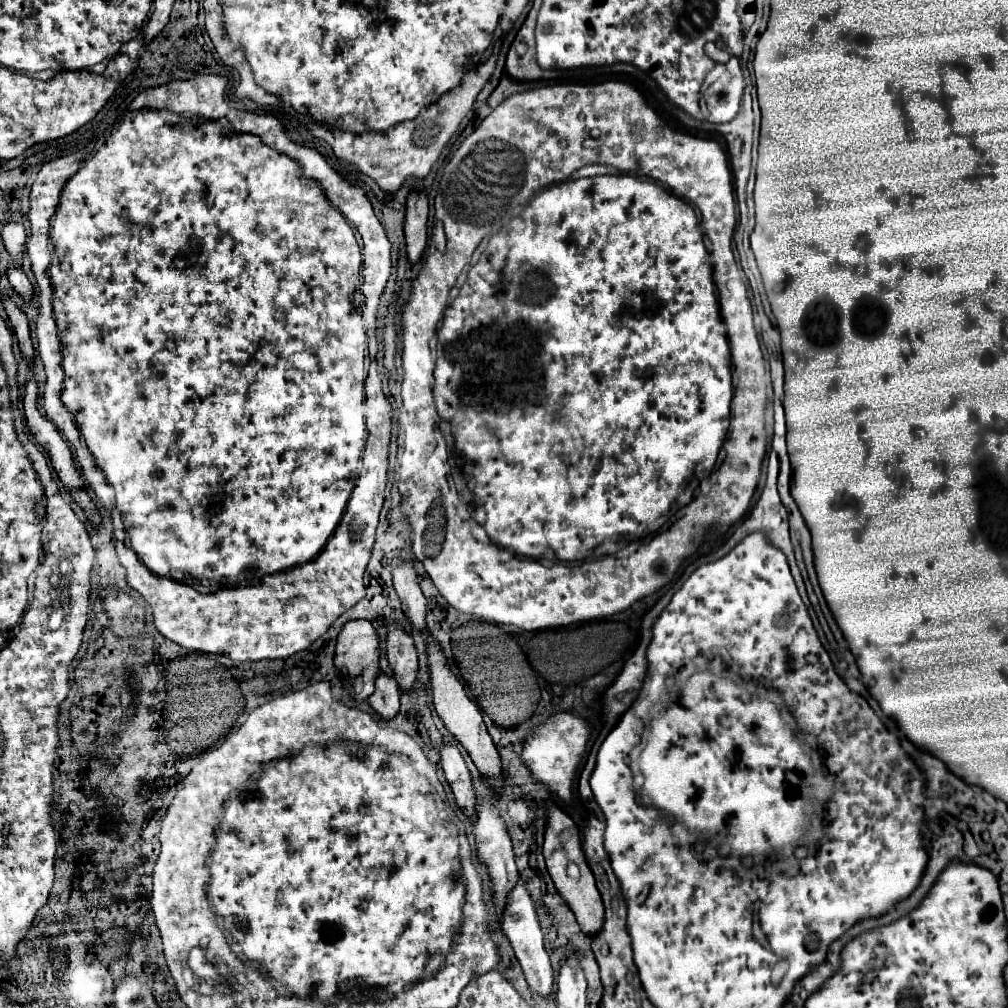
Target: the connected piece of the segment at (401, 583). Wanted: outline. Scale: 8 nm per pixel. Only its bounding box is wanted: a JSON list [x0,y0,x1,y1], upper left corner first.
[394,563,426,633]

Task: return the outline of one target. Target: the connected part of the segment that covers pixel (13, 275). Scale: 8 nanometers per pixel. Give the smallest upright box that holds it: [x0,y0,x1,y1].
[8,269,34,303]

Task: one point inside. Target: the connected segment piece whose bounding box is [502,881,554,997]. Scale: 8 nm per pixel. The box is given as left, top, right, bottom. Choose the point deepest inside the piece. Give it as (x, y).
(520, 925)

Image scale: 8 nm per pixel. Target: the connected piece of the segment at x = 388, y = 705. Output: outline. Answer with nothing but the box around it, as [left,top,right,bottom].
[368,675,400,719]

